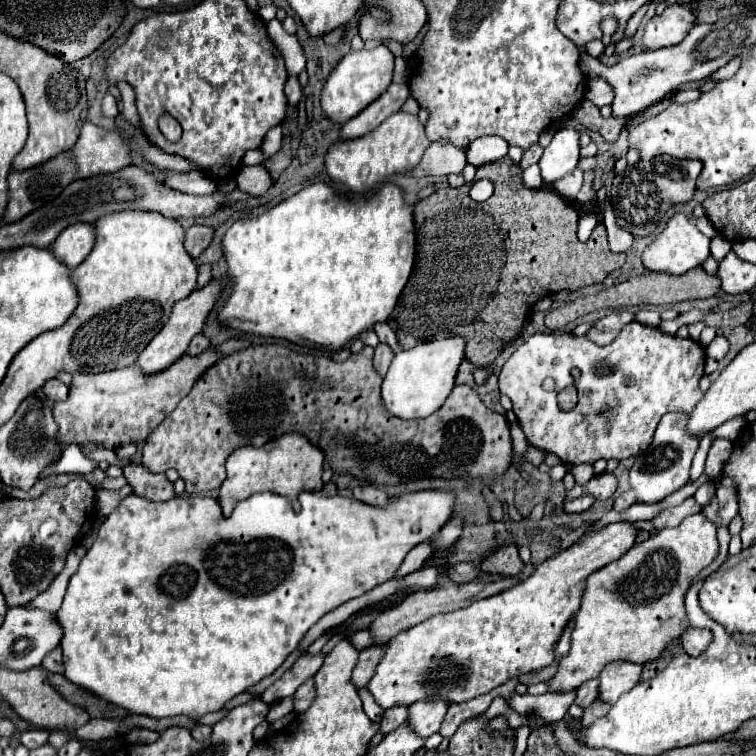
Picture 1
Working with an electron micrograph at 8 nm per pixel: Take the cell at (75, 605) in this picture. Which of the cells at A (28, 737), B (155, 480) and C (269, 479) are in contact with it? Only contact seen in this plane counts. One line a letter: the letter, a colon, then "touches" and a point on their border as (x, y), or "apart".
A: apart
B: touches (152, 499)
C: touches (273, 493)

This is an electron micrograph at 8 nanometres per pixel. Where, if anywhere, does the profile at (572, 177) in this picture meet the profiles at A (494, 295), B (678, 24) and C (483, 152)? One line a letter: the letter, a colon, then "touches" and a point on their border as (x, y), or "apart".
A: touches (560, 195)
B: apart
C: apart

